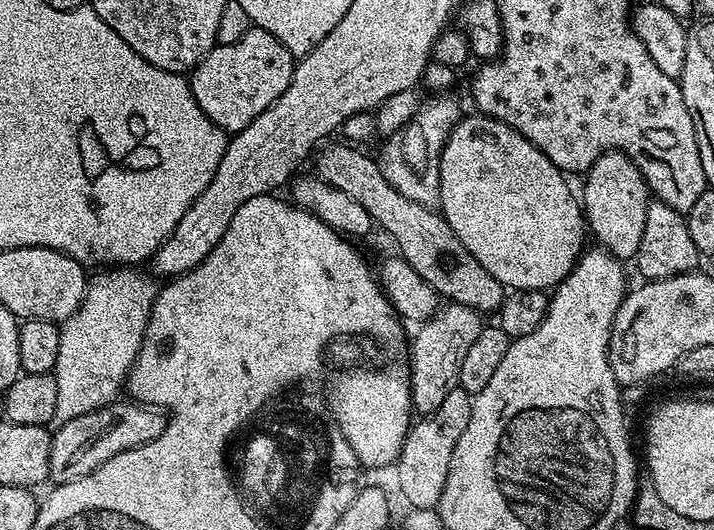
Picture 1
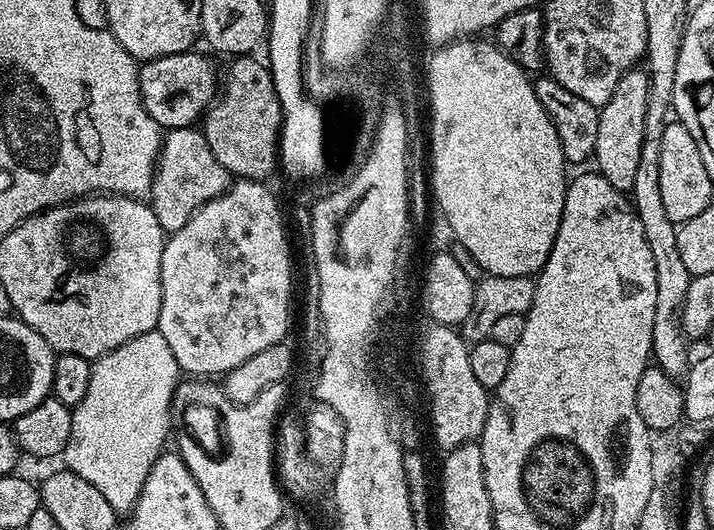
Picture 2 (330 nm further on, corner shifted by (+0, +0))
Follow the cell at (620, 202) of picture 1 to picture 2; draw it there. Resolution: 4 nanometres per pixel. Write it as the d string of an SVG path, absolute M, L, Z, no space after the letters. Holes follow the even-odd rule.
M640 66L631 68L622 74L622 78L618 78L618 86L614 86L614 94L610 94L610 102L606 102L600 109L598 118L595 167L606 178L606 182L610 182L610 186L625 194L632 191L634 173L638 171L638 157L642 155L642 138L646 130L646 98L650 98L647 71Z

